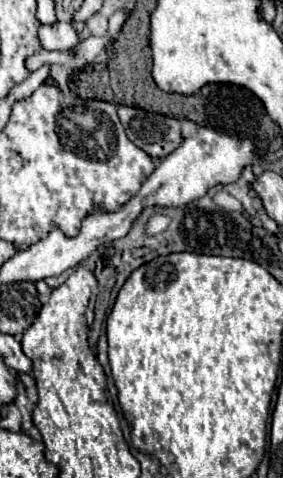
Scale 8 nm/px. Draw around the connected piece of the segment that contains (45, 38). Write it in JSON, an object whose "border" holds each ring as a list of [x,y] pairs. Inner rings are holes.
{"border":[[[56,22],[52,26],[40,26],[38,40],[44,50],[72,50],[80,40],[72,24]]]}

